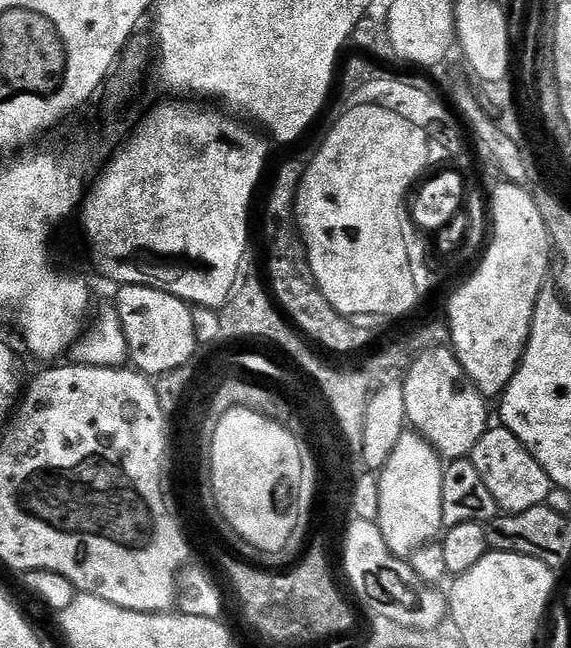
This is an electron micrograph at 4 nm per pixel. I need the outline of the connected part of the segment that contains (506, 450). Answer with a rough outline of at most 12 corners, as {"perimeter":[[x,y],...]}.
{"perimeter":[[508,428],[470,459],[501,513],[547,505],[554,487]]}

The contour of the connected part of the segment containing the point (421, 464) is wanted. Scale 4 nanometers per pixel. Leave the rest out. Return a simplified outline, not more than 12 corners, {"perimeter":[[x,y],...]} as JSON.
{"perimeter":[[405,430],[379,469],[378,514],[398,558],[441,535],[445,461]]}

